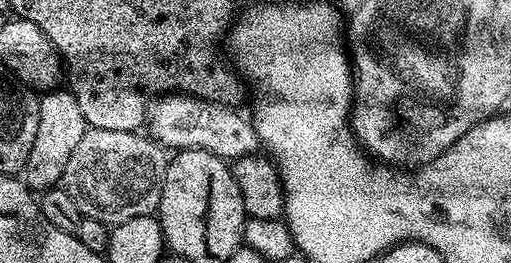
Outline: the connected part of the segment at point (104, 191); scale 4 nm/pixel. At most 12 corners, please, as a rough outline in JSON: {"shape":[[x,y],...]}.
{"shape":[[86,128],[60,182],[107,227],[157,214],[168,153]]}

